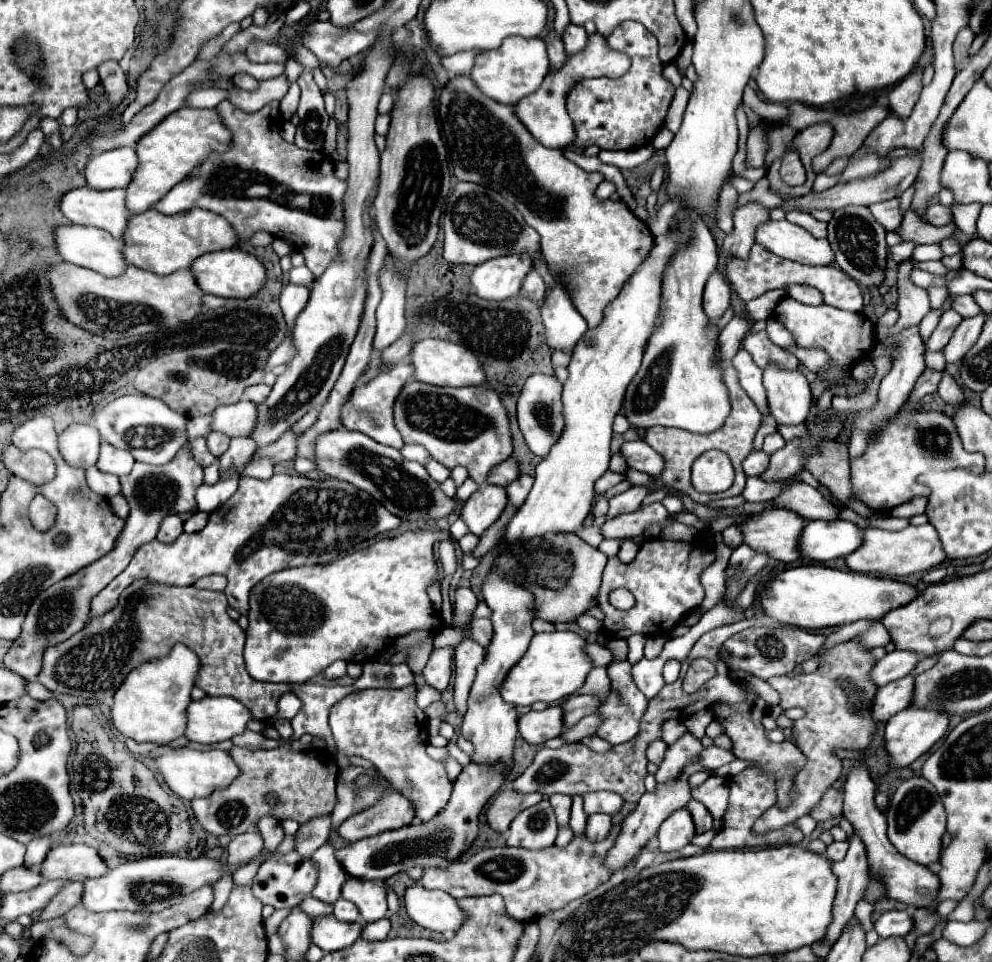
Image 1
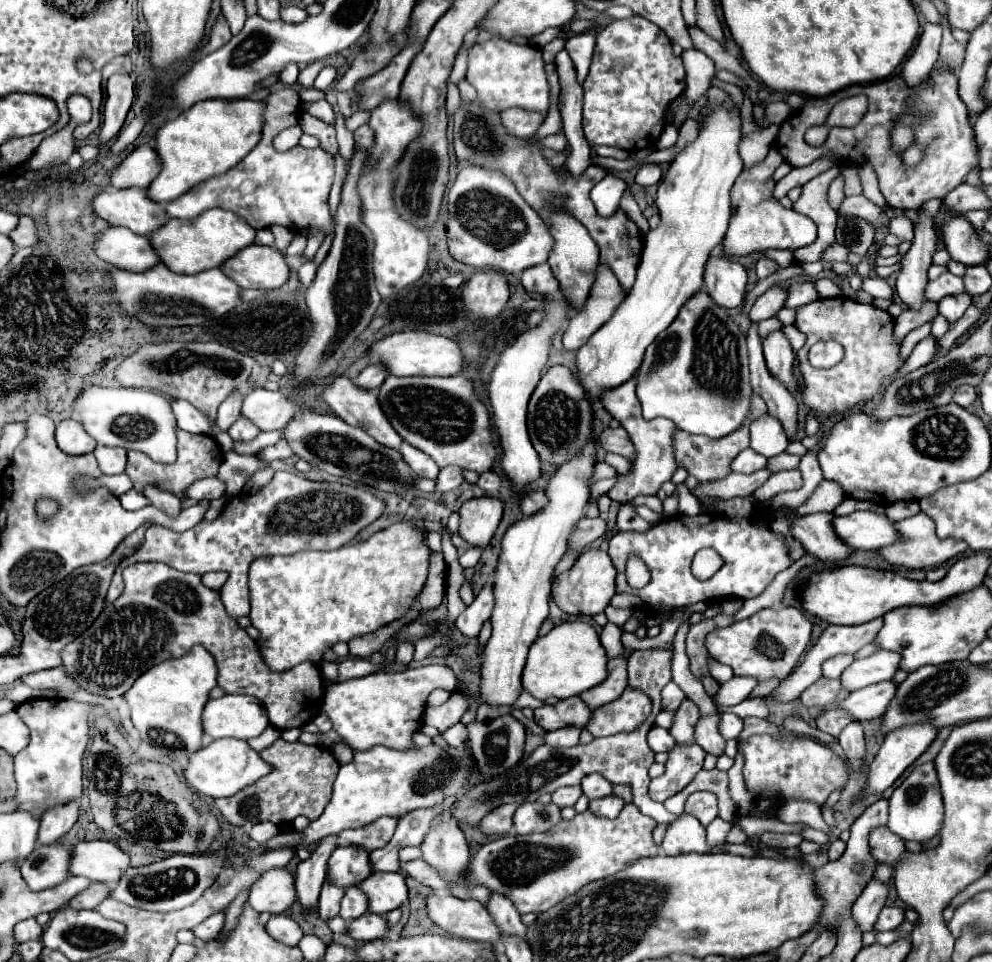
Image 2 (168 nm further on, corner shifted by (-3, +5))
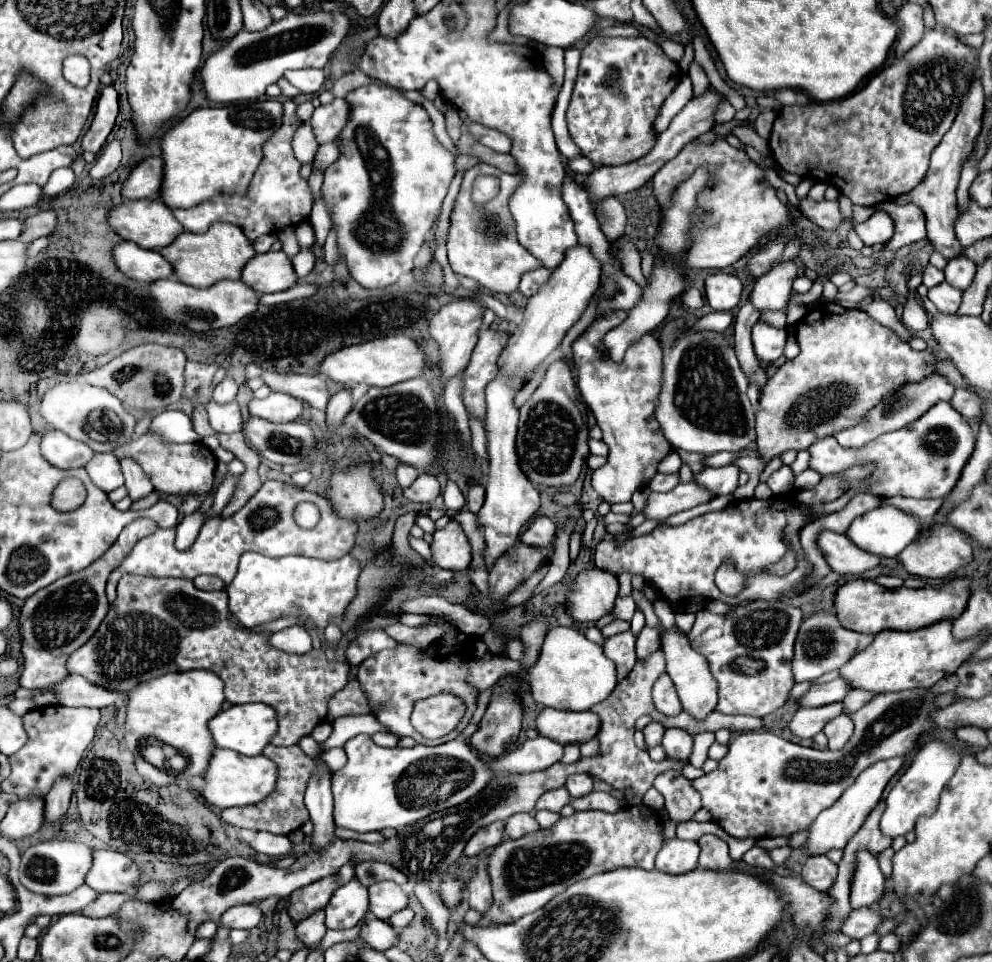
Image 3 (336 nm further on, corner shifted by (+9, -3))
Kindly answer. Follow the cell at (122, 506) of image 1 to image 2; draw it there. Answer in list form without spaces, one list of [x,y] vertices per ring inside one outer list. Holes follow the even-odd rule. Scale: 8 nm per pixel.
[[[129,490],[129,492],[125,492],[119,500],[121,500],[121,504],[123,504],[127,510],[141,510],[143,506],[149,504],[147,498],[145,498],[141,492],[137,492],[137,490]]]

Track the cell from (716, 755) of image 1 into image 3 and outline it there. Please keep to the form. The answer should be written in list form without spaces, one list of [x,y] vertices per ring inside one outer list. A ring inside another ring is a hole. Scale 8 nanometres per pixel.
[[[677,626],[671,630],[665,630],[661,636],[661,652],[665,654],[667,674],[671,676],[673,684],[677,688],[683,710],[687,710],[695,718],[705,718],[709,712],[713,712],[713,708],[717,704],[717,682],[711,676],[709,662],[691,646],[687,632],[679,630]]]

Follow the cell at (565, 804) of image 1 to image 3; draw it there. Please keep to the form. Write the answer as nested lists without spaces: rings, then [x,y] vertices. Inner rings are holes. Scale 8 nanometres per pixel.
[[[555,788],[555,790],[545,792],[545,794],[539,798],[535,810],[551,810],[551,812],[559,812],[565,804],[569,804],[569,800],[571,800],[571,796],[567,794],[565,788]]]

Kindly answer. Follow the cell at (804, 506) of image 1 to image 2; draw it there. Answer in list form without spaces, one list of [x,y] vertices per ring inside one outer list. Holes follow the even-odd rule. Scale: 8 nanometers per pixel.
[[[783,470],[779,474],[773,474],[751,496],[755,502],[763,502],[763,500],[769,500],[781,492],[791,492],[791,490],[799,490],[799,488],[801,488],[801,472],[799,470]]]

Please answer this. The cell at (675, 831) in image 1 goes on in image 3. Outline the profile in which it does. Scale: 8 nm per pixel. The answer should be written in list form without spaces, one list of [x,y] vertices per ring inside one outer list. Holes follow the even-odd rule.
[[[667,840],[657,854],[657,868],[665,874],[685,874],[699,868],[699,846],[693,840]]]

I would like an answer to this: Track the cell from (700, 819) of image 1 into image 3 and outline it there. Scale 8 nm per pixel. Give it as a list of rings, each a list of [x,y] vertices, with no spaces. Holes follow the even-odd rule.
[[[663,772],[655,778],[653,786],[663,794],[665,810],[673,822],[687,822],[701,808],[699,792],[693,790],[691,780],[687,780],[681,772]]]

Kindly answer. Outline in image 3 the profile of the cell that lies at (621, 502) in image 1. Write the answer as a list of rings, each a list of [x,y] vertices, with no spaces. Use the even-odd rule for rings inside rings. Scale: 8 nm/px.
[[[611,310],[607,318],[593,322],[579,338],[573,342],[573,356],[577,364],[577,388],[583,402],[591,408],[597,418],[599,428],[603,430],[603,442],[609,446],[607,464],[593,470],[591,482],[595,492],[611,504],[629,502],[633,492],[647,486],[657,474],[657,464],[671,452],[671,444],[663,438],[659,422],[655,422],[655,406],[659,404],[659,386],[663,372],[663,352],[659,350],[659,340],[653,334],[641,336],[633,342],[625,358],[615,362],[607,356],[603,348],[603,336],[619,326],[629,312]]]

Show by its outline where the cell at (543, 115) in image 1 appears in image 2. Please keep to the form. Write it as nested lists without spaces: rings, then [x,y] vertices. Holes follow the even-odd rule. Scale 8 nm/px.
[[[509,108],[501,112],[501,122],[507,128],[509,134],[517,138],[531,138],[539,126],[543,124],[545,116],[533,110],[519,110],[519,108]]]

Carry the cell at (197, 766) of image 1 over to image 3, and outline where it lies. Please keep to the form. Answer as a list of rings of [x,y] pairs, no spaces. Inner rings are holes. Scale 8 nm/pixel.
[[[217,748],[213,752],[209,770],[205,774],[205,788],[201,790],[203,798],[217,806],[217,808],[231,808],[231,806],[251,806],[255,802],[261,802],[275,790],[277,782],[277,768],[273,762],[269,762],[267,756],[243,756],[235,754],[233,750],[221,750]]]

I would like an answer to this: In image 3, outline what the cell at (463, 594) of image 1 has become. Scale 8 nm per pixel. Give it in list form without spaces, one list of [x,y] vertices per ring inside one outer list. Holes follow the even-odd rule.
[[[401,614],[401,618],[399,618],[399,622],[403,622],[403,624],[410,627],[418,627],[429,620],[428,615],[419,615],[419,614]]]

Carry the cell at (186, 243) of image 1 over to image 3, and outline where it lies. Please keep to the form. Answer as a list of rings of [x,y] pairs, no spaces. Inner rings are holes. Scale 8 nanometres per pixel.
[[[215,222],[205,234],[183,232],[179,238],[161,250],[161,254],[173,264],[177,278],[183,284],[195,288],[209,288],[219,280],[239,280],[243,266],[257,254],[253,242],[235,224]]]

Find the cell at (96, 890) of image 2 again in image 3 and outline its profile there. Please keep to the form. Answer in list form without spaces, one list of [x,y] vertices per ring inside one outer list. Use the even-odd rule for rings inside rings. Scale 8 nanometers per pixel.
[[[101,894],[93,904],[89,904],[83,914],[91,918],[105,918],[113,916],[115,910],[119,910],[127,900],[133,900],[131,894]]]

